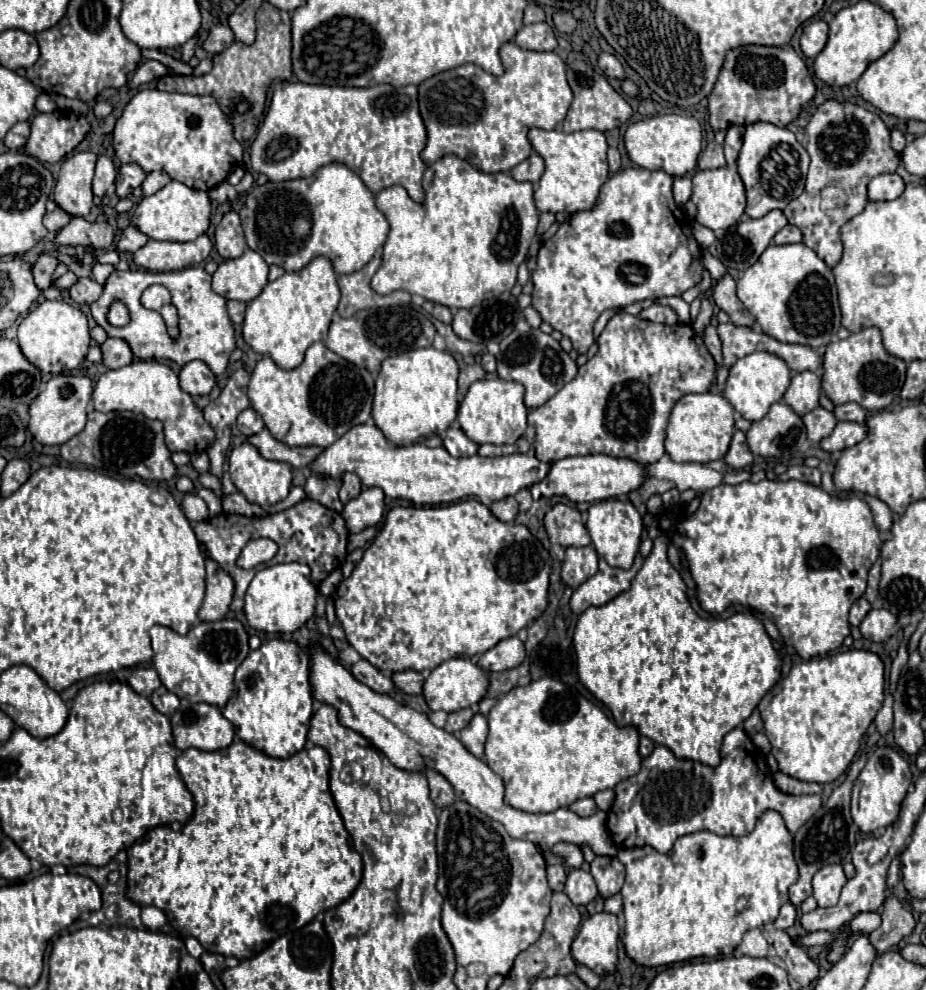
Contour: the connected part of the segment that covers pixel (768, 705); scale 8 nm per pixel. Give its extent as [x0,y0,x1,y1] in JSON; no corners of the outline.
[758,651,884,783]

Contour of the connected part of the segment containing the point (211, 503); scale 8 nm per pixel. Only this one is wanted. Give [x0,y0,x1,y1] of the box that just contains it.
[198,489,222,515]

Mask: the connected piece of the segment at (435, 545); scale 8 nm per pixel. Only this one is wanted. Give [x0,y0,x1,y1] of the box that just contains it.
[336,499,550,671]

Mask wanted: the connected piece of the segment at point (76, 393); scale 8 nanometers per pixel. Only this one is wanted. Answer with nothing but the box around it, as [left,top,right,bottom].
[28,375,94,445]

